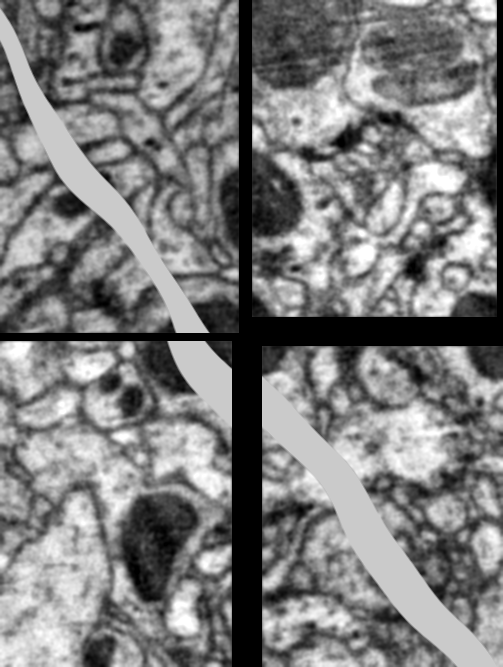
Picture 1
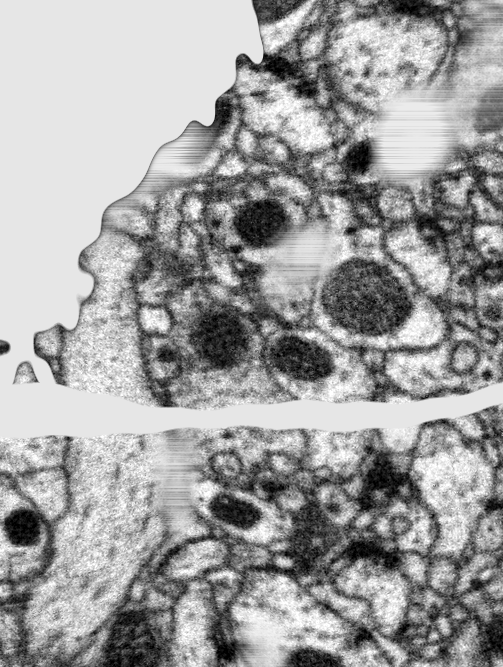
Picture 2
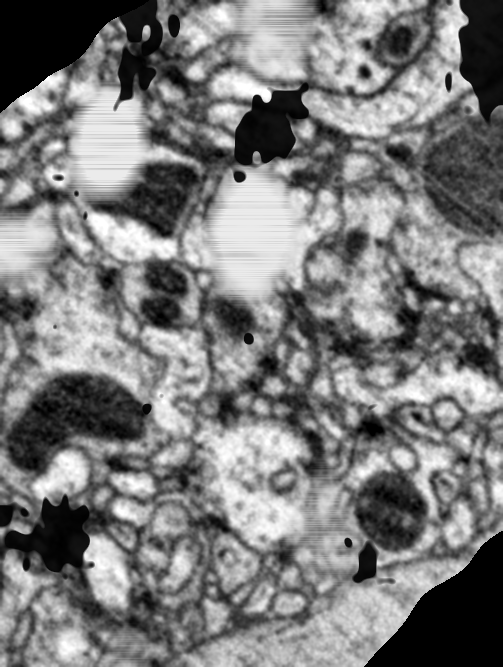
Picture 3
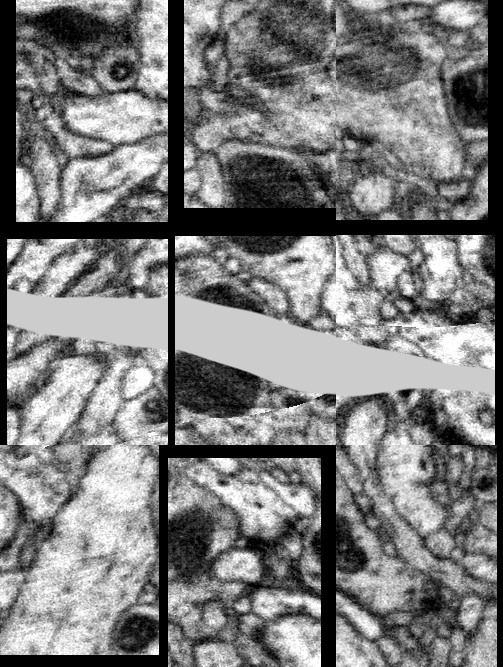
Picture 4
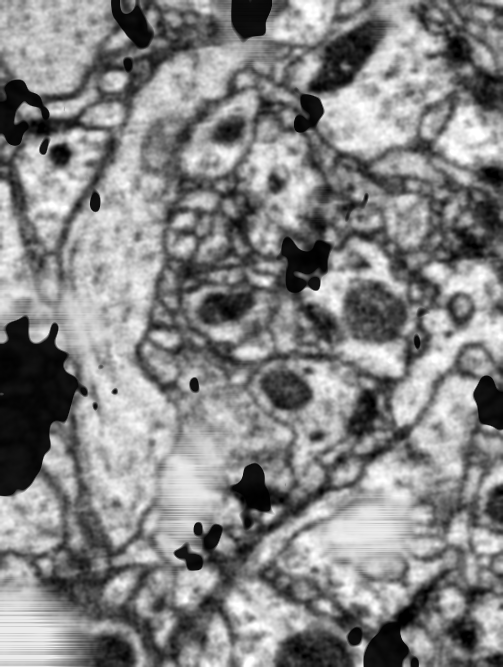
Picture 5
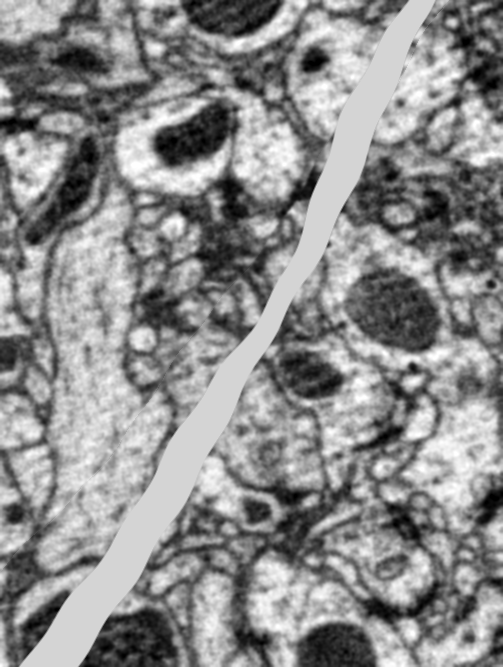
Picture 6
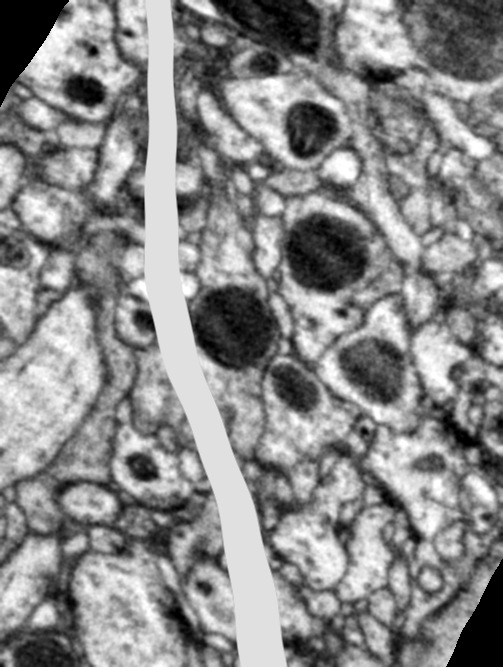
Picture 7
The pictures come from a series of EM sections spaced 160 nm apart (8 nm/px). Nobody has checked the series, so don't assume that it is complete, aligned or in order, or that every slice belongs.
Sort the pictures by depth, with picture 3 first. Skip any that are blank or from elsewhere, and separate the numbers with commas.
3, 1, 4, 7, 2, 6, 5

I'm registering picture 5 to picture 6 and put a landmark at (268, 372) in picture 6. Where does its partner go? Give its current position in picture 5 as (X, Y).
(252, 377)

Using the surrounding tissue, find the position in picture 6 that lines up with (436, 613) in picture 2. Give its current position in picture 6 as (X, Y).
(450, 588)

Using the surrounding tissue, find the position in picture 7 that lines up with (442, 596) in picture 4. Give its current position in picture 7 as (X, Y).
(306, 633)

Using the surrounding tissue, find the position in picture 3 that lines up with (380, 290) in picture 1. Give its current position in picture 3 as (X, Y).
(343, 415)

